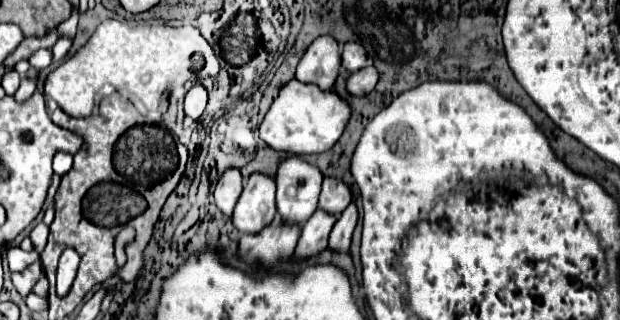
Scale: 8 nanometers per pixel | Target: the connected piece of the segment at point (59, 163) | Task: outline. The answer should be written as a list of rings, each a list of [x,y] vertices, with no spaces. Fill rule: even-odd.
[[[56,153],[56,157],[54,157],[54,173],[62,177],[70,169],[72,169],[72,155],[68,155],[68,153]]]

